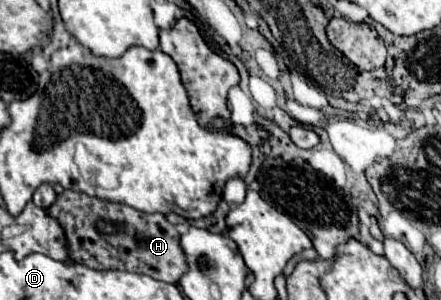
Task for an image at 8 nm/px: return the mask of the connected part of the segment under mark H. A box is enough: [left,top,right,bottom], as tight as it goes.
[47,190,187,284]

